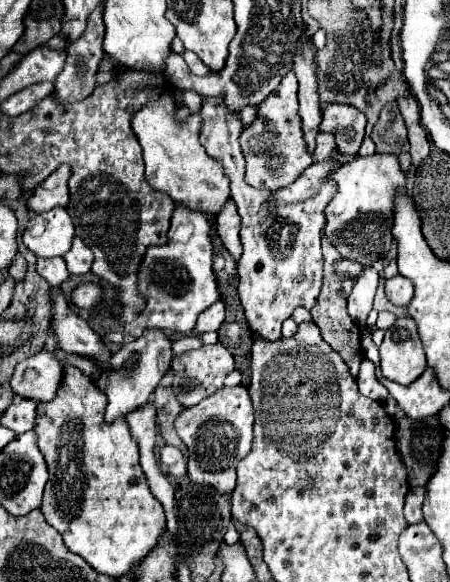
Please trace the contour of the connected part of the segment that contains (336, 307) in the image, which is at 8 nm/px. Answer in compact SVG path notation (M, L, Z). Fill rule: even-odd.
M321 234L321 244L323 244L323 260L325 260L323 286L321 286L317 306L311 310L311 316L313 316L313 322L321 328L323 340L345 360L351 374L357 376L361 360L363 360L361 344L359 344L361 330L353 322L353 318L349 318L349 312L345 306L345 296L349 296L349 290L353 290L353 278L357 278L357 274L361 274L361 270L365 270L365 264L349 262L349 260L341 258L341 254L337 254L337 248L333 244L329 244L329 238L325 238L325 234Z

